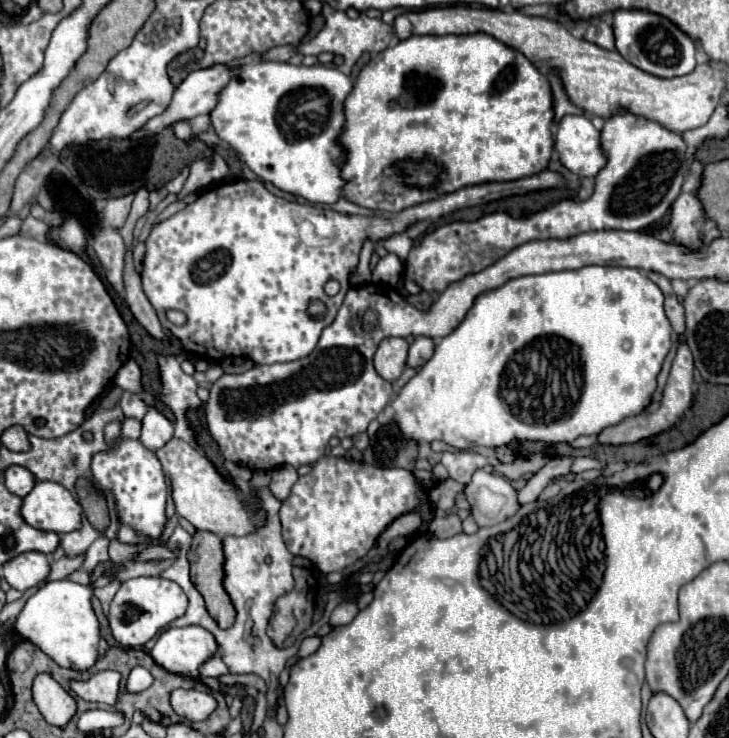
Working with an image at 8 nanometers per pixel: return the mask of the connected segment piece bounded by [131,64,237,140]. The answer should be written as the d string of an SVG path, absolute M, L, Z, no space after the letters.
M217 64L217 66L213 66L213 68L205 68L205 70L195 70L195 72L191 72L191 74L181 82L181 86L175 90L173 100L171 100L171 104L167 106L167 110L165 110L163 114L155 116L153 120L149 120L149 122L147 122L143 128L139 128L137 132L133 132L131 138L133 138L133 140L139 140L139 138L143 138L143 136L147 136L147 134L157 134L157 132L161 132L161 130L165 130L167 126L173 126L175 122L189 120L189 118L195 118L195 116L199 116L199 114L209 114L209 112L213 110L215 102L217 102L217 94L227 86L227 82L231 80L231 76L233 76L235 72L237 72L237 70L229 70L229 68L223 66L223 64Z

